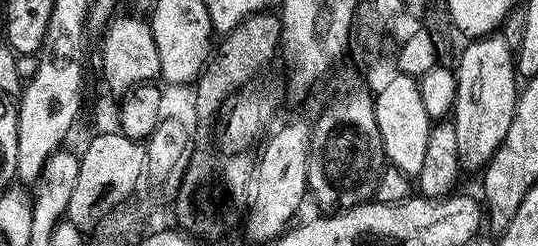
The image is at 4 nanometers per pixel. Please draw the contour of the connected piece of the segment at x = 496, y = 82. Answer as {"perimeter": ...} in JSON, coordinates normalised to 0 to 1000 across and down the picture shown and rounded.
{"perimeter":[[[922,126],[901,150],[875,159],[866,179],[849,276],[842,504],[849,533],[855,659],[866,683],[870,671],[890,695],[903,675],[939,565],[946,500],[954,500],[961,407],[961,285],[954,203],[935,154],[933,130]]]}

